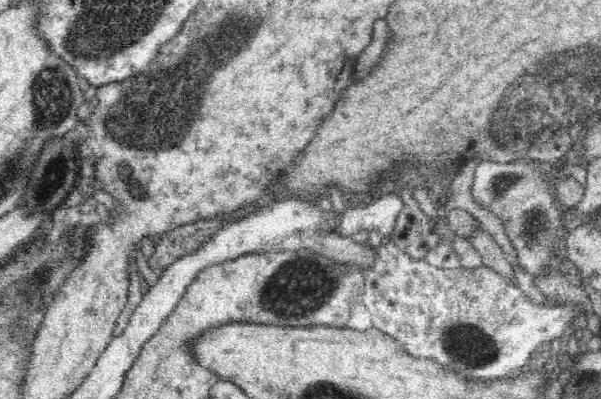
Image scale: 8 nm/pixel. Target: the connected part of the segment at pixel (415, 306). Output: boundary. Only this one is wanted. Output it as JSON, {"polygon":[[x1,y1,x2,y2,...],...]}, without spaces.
{"polygon":[[382,237,380,245,376,248,376,263,372,269,363,272,362,276,365,278,365,289,362,304,370,311,372,315,372,321,374,321,374,328,381,329,382,332,396,338,402,346,408,349,408,353,412,353,414,357,430,357,436,362,440,362,444,368,452,370,462,376,466,376,468,380,477,381,490,381,498,378,504,378,510,375,514,375,522,370,526,370,532,366,533,358,537,354,537,347,544,342,550,342,552,339,558,339,572,323,577,323,577,319,581,319,584,313,577,307,570,304,563,304,556,307,550,307,546,304,535,304,520,288,496,273,493,269,484,265,476,268,459,268,459,269,442,269,433,265,430,265,425,259,416,259,410,257,404,250,401,250,390,237]]}

